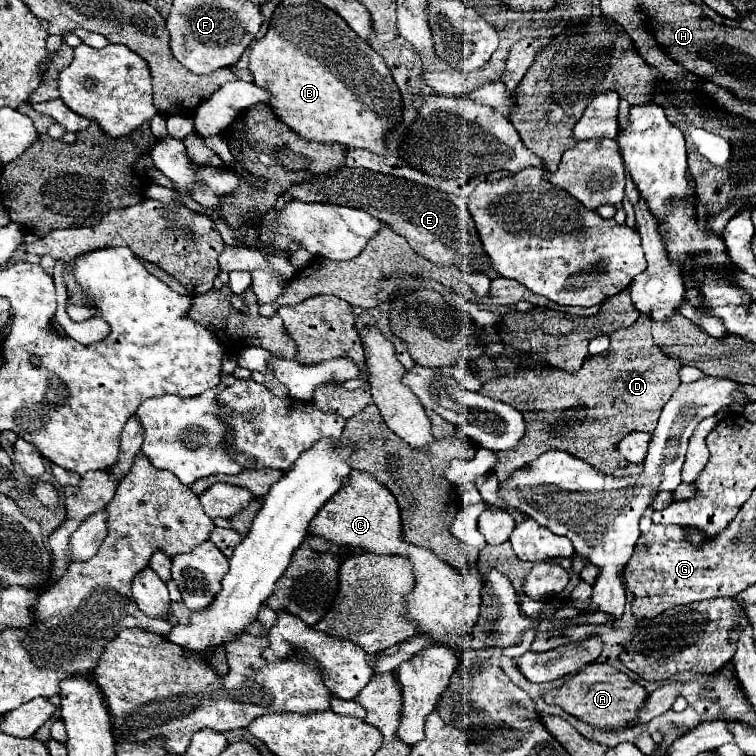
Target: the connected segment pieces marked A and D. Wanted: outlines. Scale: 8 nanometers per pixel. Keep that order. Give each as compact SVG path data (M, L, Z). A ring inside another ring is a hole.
M591 662L583 666L573 678L569 678L561 688L543 694L543 698L549 704L559 704L567 714L585 724L591 724L593 728L599 728L603 732L617 732L639 718L639 710L647 702L649 694L641 684L633 682L627 674L615 670L613 666Z
M641 314L631 326L613 332L609 348L585 360L581 370L573 374L557 368L527 366L519 374L509 378L495 376L491 382L485 382L479 392L491 398L503 400L505 404L511 404L513 408L517 408L523 414L527 428L525 428L523 440L513 452L499 454L499 464L493 468L493 474L499 478L499 482L503 482L513 470L517 470L519 466L531 464L539 454L547 450L567 450L569 454L583 458L597 470L605 474L613 474L617 468L627 466L625 458L621 458L615 450L617 442L633 430L653 432L657 426L661 408L677 390L677 384L679 384L679 364L673 358L667 358L663 352L659 352L659 346L655 346L651 338L651 318L647 314Z

